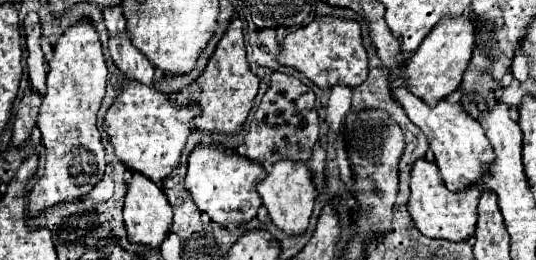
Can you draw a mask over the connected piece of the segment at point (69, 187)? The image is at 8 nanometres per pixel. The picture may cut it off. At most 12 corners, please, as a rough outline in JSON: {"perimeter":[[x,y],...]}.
{"perimeter":[[87,20],[49,62],[45,172],[29,214],[85,198],[105,174],[107,66]]}

